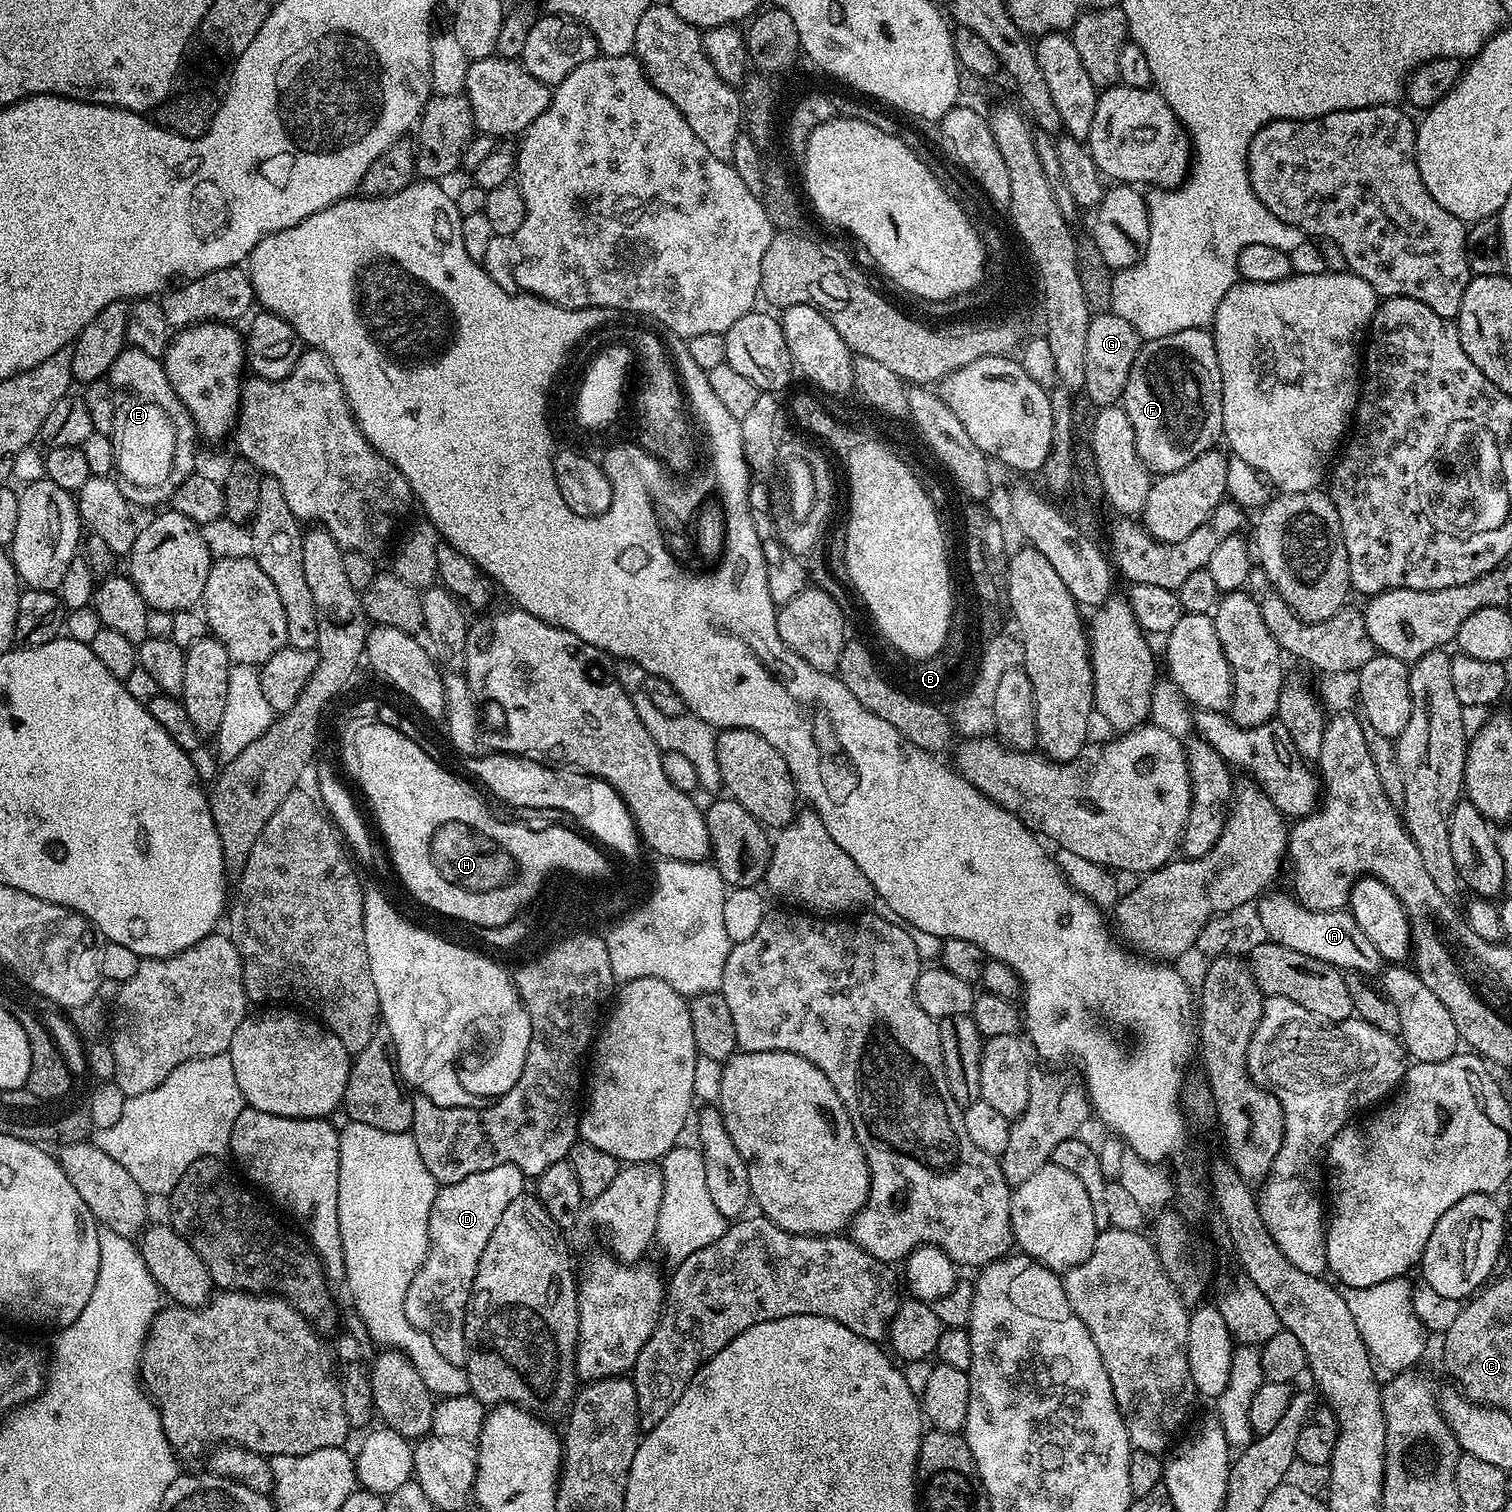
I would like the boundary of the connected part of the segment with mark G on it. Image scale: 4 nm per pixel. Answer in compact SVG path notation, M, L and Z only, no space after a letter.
M1101 312L1093 315L1086 330L1086 374L1084 375L1083 395L1086 394L1096 406L1112 406L1124 395L1126 378L1130 378L1130 366L1140 353L1142 338L1126 322L1126 318L1115 312Z

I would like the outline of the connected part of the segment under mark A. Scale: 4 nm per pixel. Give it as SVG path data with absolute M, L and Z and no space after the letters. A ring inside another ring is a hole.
M1269 891L1259 897L1260 924L1269 941L1273 944L1281 944L1290 950L1298 950L1298 954L1306 954L1310 958L1318 958L1322 962L1332 964L1335 968L1347 970L1352 974L1379 973L1382 961L1378 954L1378 946L1366 938L1366 930L1358 926L1358 922L1352 917L1351 911L1337 910L1334 912L1319 912L1310 910L1305 904L1301 904L1295 895L1287 891Z

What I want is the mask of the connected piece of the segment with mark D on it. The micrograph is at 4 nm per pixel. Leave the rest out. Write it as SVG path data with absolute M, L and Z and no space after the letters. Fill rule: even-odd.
M503 1164L470 1174L462 1182L445 1184L437 1191L428 1219L428 1253L410 1282L410 1290L406 1290L404 1309L414 1327L422 1330L422 1334L430 1334L430 1342L434 1342L442 1358L463 1362L468 1356L464 1315L474 1274L482 1250L486 1250L486 1242L490 1242L490 1234L494 1234L494 1226L498 1226L506 1206L525 1195L524 1183L524 1171L513 1164Z

